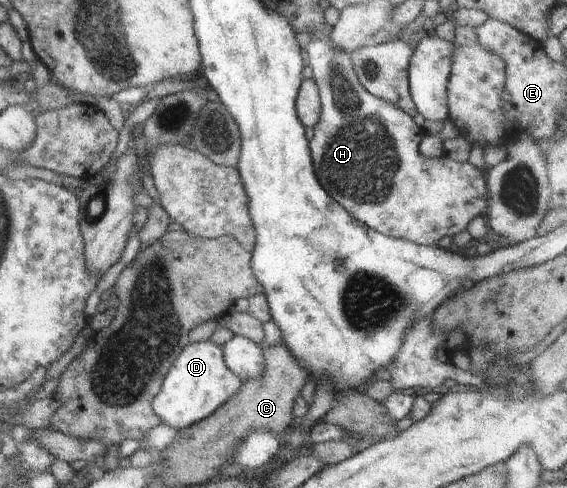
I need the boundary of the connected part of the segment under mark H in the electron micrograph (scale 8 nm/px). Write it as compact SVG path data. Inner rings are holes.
M312 38L307 49L303 51L306 59L306 65L310 66L312 70L313 81L316 83L319 99L321 102L321 113L318 122L314 126L314 136L309 142L311 157L313 160L314 172L317 181L322 185L328 196L331 196L338 204L341 204L356 220L362 224L370 227L376 232L388 235L391 237L403 238L421 245L436 246L438 241L444 236L456 236L459 232L467 230L468 224L476 216L485 217L487 212L487 184L485 170L480 170L474 167L471 163L465 163L453 160L447 154L443 154L438 158L428 158L419 151L419 142L421 141L424 131L421 127L416 125L414 119L401 108L398 108L391 102L382 100L373 94L370 94L357 79L353 71L353 64L351 61L351 54L340 51L334 48L329 38L326 40L315 40Z

